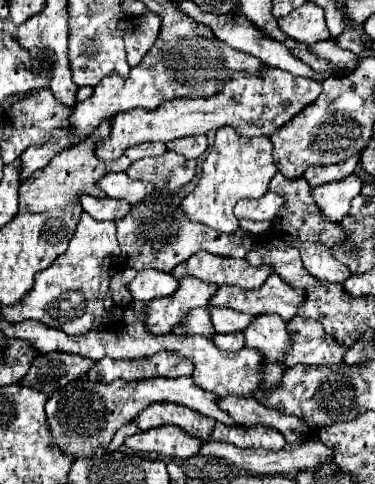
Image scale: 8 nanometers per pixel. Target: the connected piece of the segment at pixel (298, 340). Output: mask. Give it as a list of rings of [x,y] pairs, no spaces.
[[[295,315],[287,323],[287,331],[291,335],[291,351],[287,351],[287,359],[283,359],[285,369],[299,363],[301,365],[343,363],[347,347],[335,341],[335,337],[327,335],[327,331],[319,321]]]

